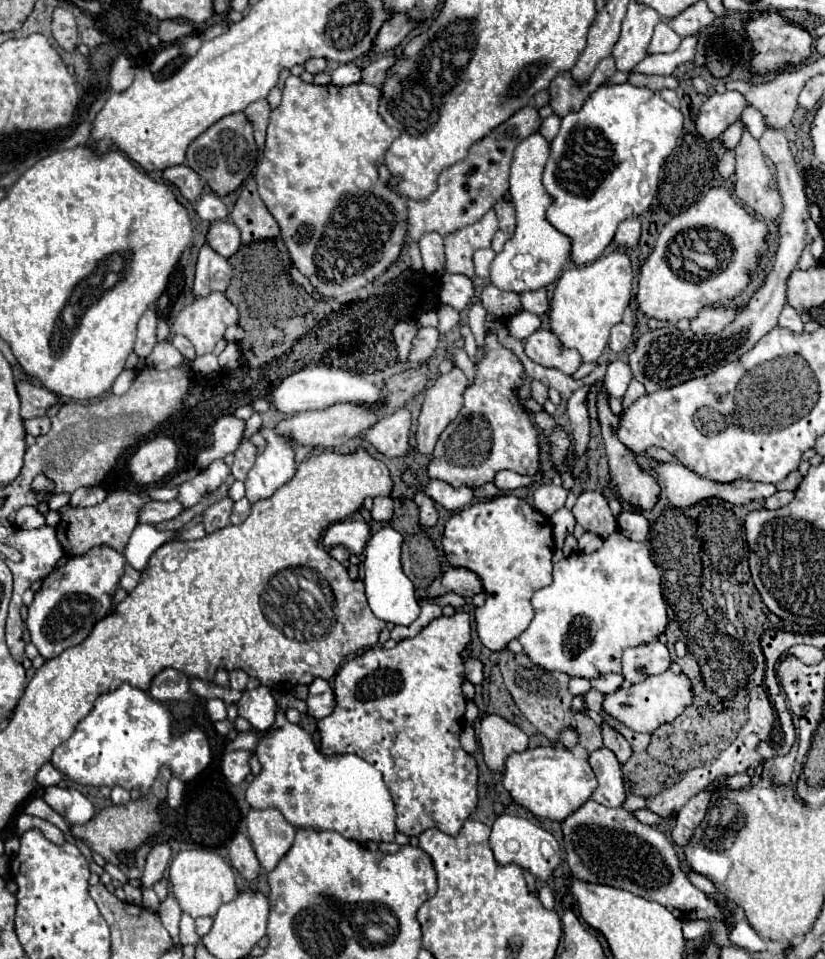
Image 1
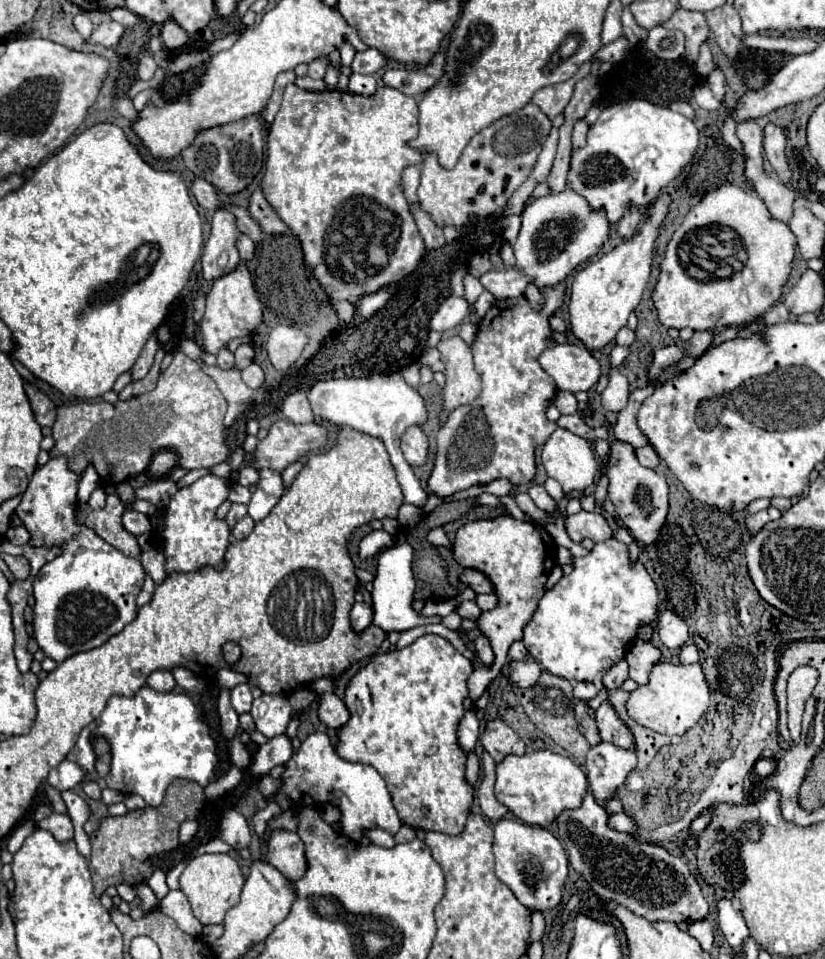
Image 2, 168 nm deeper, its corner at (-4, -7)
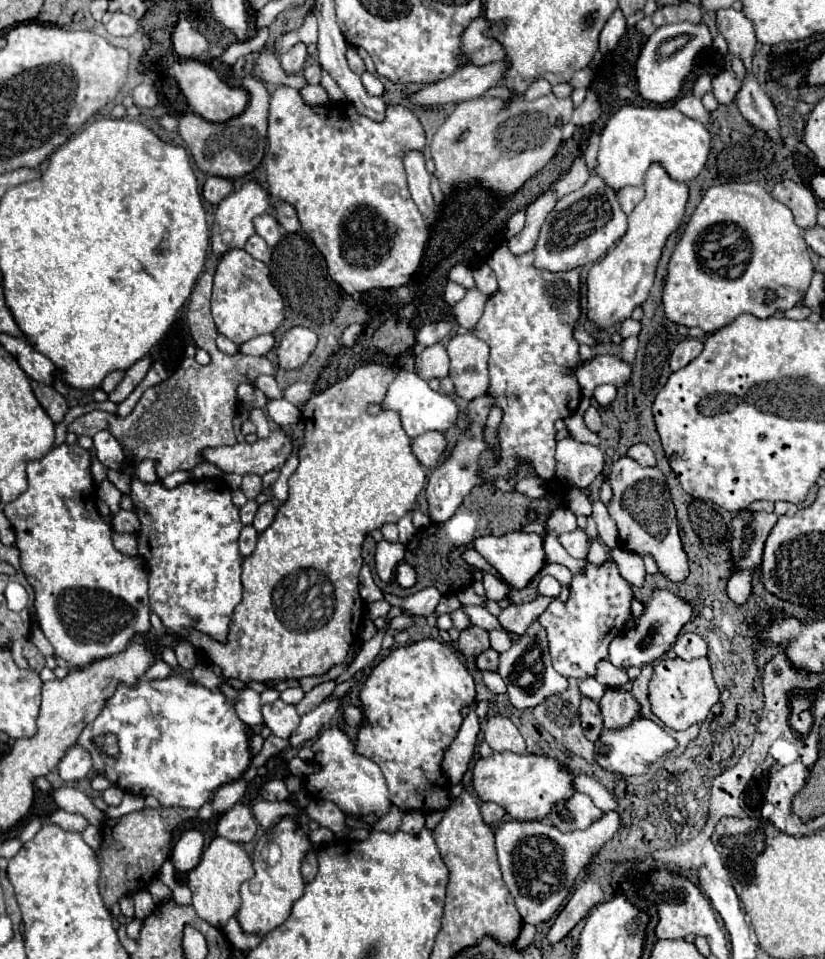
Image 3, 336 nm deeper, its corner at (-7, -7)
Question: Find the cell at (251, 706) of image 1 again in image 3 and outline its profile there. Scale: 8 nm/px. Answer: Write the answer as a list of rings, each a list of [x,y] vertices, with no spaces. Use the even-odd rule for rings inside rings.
[[[276,699],[270,705],[264,705],[262,715],[264,715],[264,725],[268,725],[276,737],[284,737],[284,739],[288,739],[294,733],[300,721],[296,707],[286,705],[280,699]]]

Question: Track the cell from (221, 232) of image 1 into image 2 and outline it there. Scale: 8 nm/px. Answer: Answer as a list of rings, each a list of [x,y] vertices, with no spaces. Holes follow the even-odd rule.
[[[241,235],[239,241],[237,241],[237,249],[239,249],[239,255],[243,261],[249,261],[253,257],[253,251],[255,251],[255,243],[247,237],[247,235]]]

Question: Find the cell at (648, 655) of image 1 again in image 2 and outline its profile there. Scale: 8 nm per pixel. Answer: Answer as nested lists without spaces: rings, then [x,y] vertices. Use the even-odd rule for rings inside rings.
[[[635,639],[629,645],[629,649],[625,653],[625,659],[629,663],[629,677],[637,685],[645,685],[653,665],[661,661],[661,651],[657,647],[653,647],[651,643],[647,643],[647,641]]]

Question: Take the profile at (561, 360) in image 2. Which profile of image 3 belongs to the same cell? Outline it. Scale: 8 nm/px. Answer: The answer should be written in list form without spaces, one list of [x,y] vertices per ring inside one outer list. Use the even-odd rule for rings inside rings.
[[[598,355],[590,363],[584,363],[582,367],[576,369],[576,377],[582,387],[582,395],[586,397],[590,397],[592,391],[602,383],[622,387],[628,383],[630,375],[632,375],[632,365],[612,355]]]

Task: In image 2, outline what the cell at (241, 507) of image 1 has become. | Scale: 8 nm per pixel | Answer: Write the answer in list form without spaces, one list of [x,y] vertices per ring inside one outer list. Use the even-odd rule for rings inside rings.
[[[245,515],[245,517],[235,525],[235,529],[233,529],[233,537],[235,537],[235,539],[243,539],[243,537],[247,537],[247,535],[251,533],[253,525],[255,525],[255,521],[253,521],[249,515]]]

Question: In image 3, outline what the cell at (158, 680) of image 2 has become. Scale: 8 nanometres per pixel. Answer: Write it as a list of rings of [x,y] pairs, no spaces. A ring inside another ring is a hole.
[[[156,659],[156,661],[150,665],[150,669],[144,673],[144,677],[146,677],[146,679],[164,679],[164,677],[168,677],[170,673],[172,673],[170,665],[166,665],[162,659]]]

